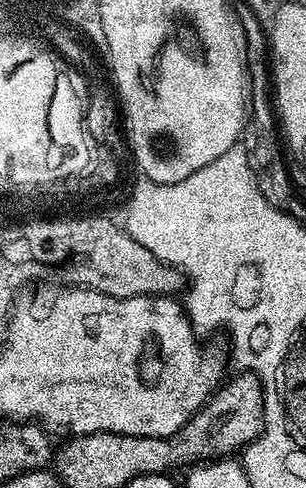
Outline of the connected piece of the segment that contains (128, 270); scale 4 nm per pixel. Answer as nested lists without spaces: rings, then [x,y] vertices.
[[[70,217],[74,218],[54,218],[51,222],[39,220],[34,224],[38,234],[46,238],[46,246],[58,246],[50,258],[66,258],[58,270],[54,270],[53,264],[50,270],[45,270],[44,279],[95,290],[113,298],[174,296],[183,289],[182,271],[164,265],[152,256],[152,252],[148,252],[148,248],[144,248],[144,244],[136,244],[136,240],[132,240],[130,233],[119,223],[117,226],[110,218]]]

